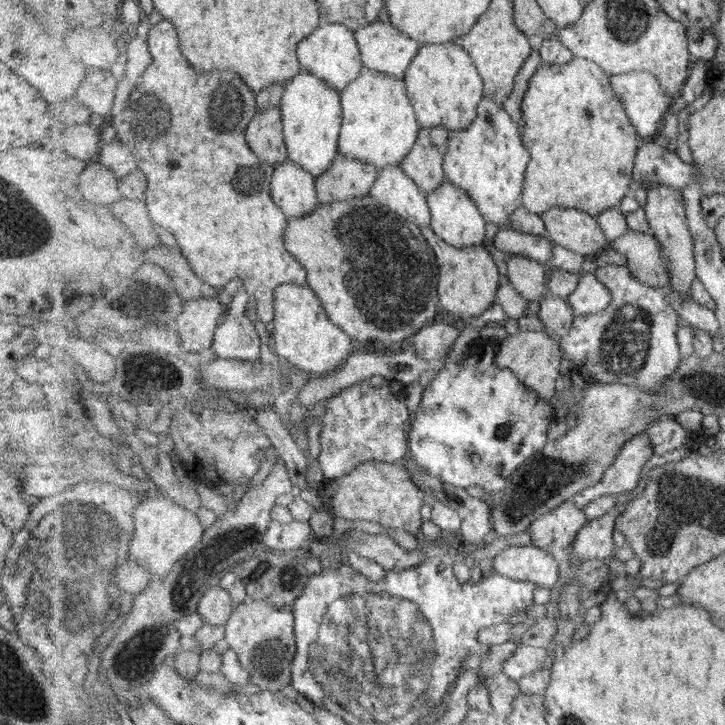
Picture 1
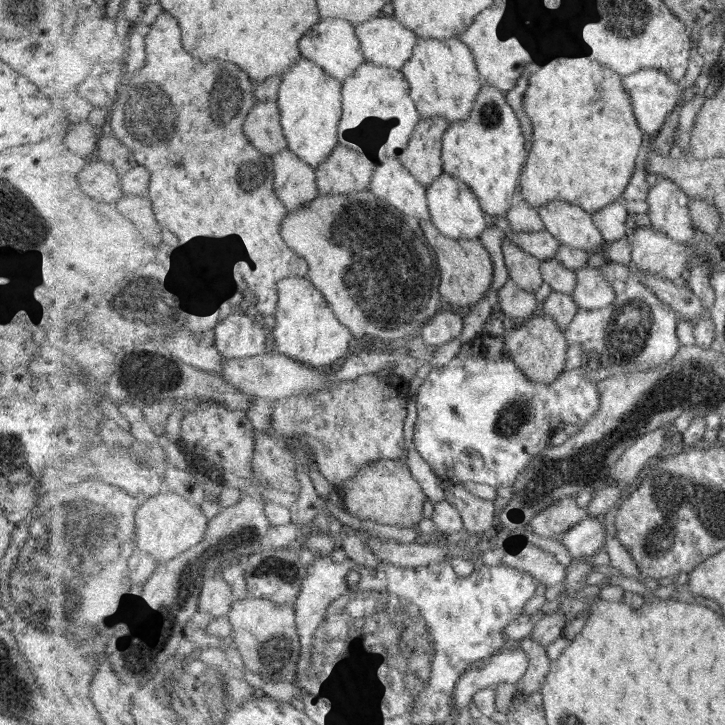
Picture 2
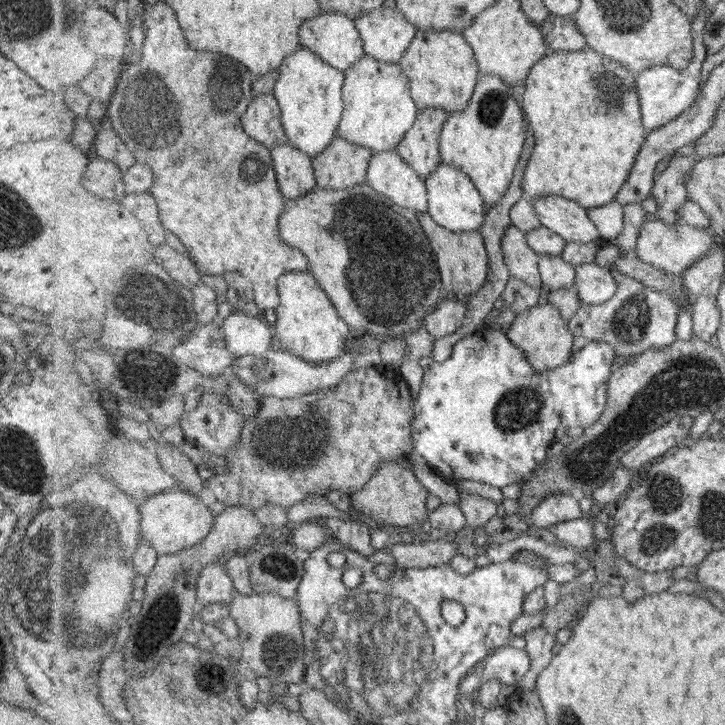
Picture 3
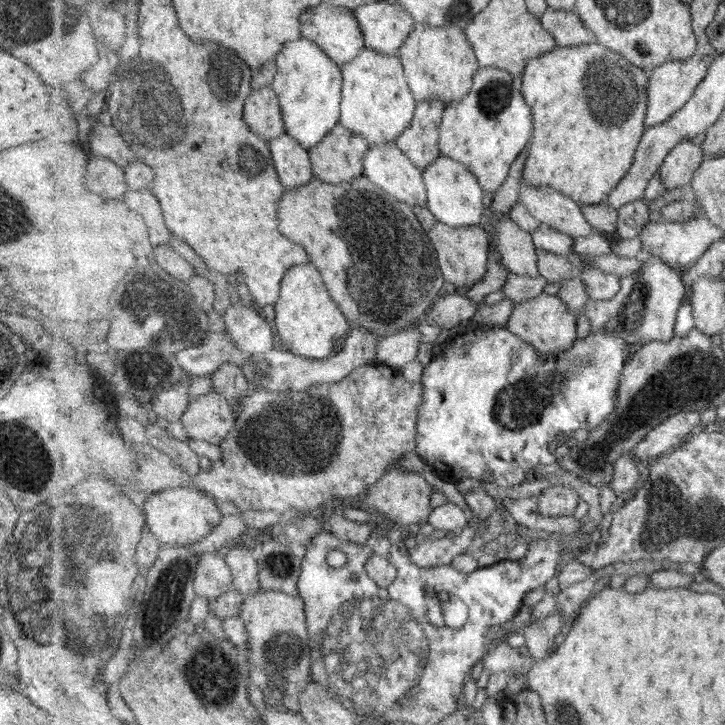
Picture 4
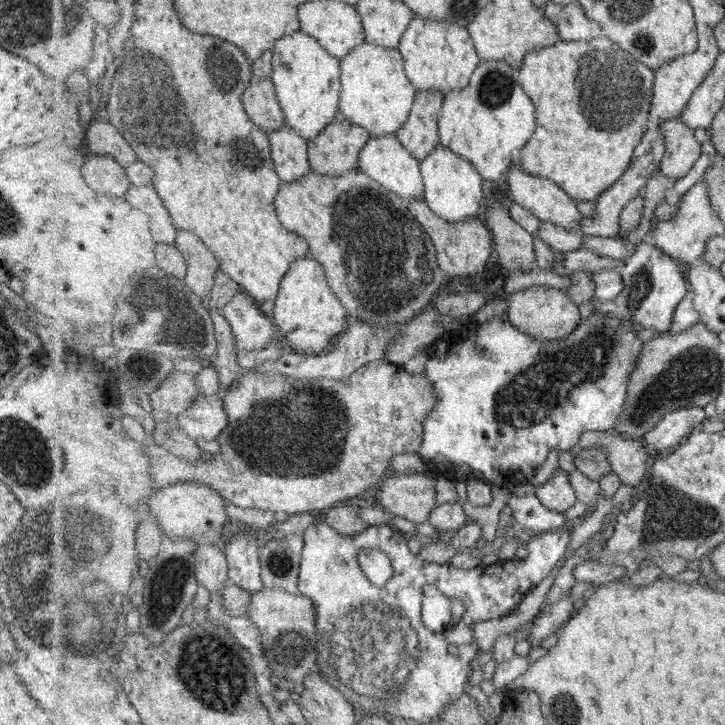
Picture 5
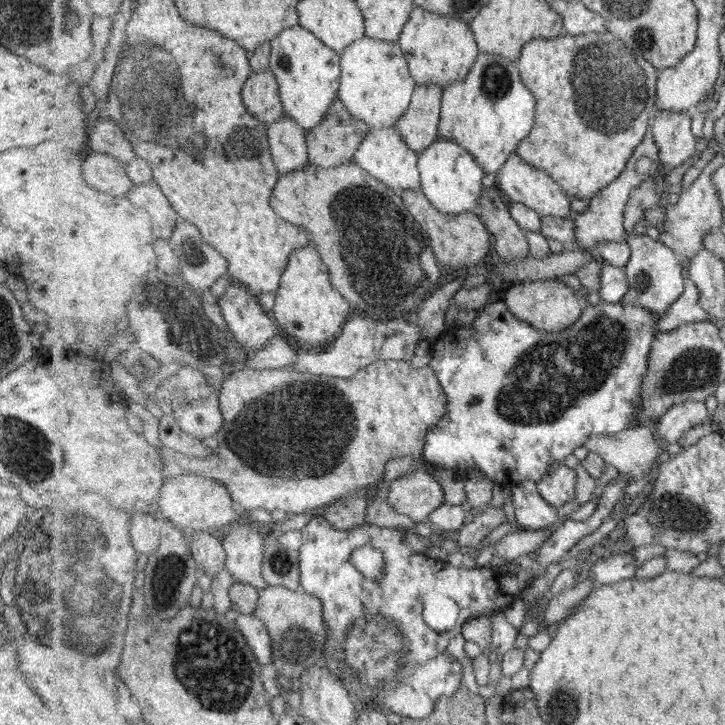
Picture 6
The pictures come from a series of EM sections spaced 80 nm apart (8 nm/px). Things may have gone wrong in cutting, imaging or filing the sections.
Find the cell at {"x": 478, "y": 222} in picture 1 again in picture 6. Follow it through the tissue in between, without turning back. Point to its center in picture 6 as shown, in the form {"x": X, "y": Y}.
{"x": 452, "y": 178}

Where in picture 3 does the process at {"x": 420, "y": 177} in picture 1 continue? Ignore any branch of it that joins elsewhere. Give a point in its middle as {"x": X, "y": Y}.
{"x": 421, "y": 149}

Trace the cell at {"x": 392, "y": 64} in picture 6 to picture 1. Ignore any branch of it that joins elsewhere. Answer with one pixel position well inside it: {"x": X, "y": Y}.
{"x": 381, "y": 126}

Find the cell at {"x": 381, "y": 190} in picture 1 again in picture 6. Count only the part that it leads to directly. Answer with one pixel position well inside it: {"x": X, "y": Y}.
{"x": 386, "y": 154}

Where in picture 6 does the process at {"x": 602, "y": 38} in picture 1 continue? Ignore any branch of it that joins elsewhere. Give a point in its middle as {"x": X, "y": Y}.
{"x": 655, "y": 15}

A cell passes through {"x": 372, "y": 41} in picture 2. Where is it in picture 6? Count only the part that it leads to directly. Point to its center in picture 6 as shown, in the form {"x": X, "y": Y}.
{"x": 387, "y": 11}

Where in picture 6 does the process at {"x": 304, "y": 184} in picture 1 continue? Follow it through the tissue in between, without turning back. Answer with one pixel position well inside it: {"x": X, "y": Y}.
{"x": 288, "y": 140}

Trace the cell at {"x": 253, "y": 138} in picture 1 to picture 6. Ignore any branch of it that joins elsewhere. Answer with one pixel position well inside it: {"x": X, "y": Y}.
{"x": 262, "y": 94}

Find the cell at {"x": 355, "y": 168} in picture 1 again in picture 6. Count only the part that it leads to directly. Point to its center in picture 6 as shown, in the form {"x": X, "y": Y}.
{"x": 335, "y": 142}

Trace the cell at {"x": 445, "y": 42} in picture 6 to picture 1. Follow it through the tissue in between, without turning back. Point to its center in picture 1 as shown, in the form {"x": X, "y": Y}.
{"x": 445, "y": 86}

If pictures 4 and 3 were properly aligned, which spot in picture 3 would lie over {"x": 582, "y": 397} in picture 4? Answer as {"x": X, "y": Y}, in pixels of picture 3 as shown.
{"x": 582, "y": 397}

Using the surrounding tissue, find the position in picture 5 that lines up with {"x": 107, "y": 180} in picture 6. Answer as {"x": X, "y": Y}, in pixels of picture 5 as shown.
{"x": 107, "y": 180}

